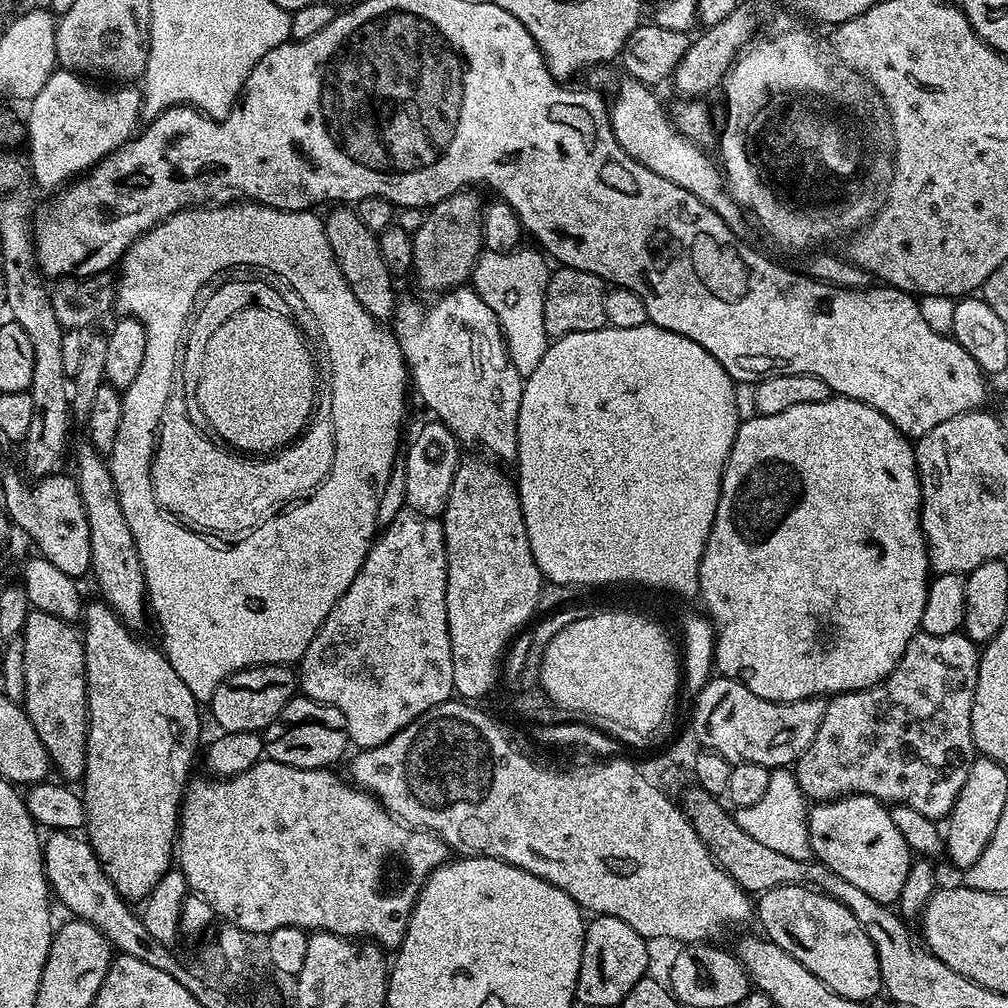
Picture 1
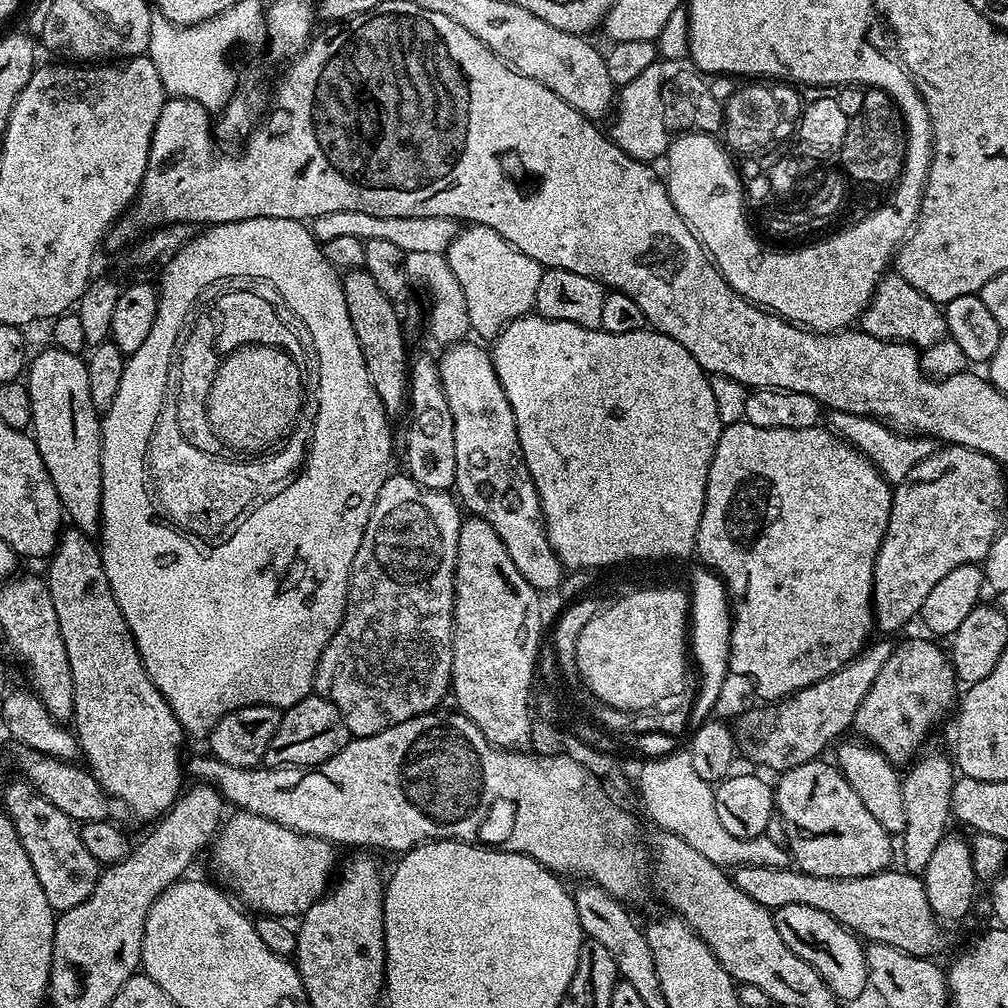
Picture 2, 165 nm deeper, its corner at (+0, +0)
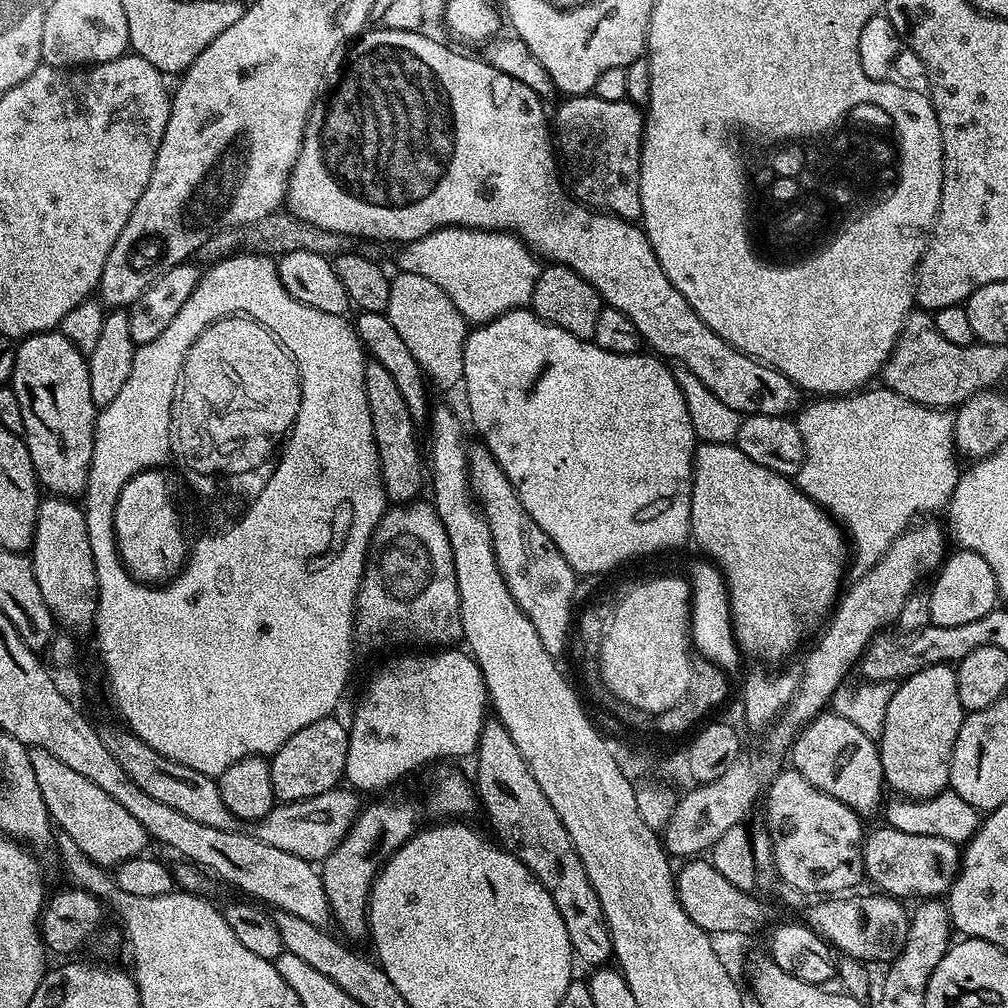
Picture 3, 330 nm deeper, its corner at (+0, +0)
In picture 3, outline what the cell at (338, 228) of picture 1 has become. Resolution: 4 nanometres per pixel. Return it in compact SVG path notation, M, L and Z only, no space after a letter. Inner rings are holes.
M372 362L364 370L364 393L372 415L372 429L376 439L376 453L380 459L380 476L384 479L384 491L389 501L403 506L415 501L420 487L426 484L426 460L420 457L420 440L416 437L417 421L402 398L398 382L379 362Z

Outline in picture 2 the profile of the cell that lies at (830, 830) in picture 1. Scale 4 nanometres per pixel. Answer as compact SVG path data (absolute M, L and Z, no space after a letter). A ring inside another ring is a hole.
M817 758L779 773L774 784L774 808L783 827L783 839L795 867L809 876L849 880L874 876L889 867L893 837L862 806L854 786L846 782L835 763Z

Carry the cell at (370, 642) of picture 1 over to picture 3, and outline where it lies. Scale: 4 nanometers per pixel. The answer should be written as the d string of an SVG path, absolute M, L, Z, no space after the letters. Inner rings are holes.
M409 502L403 506L392 506L385 511L380 525L372 533L372 543L368 550L368 562L364 566L364 579L360 582L360 590L356 594L356 612L358 613L358 640L368 648L384 648L387 644L404 644L409 640L412 644L436 644L432 646L452 646L457 639L463 637L464 627L460 617L460 591L456 585L456 566L452 557L452 546L448 541L447 530L437 509L431 503Z

